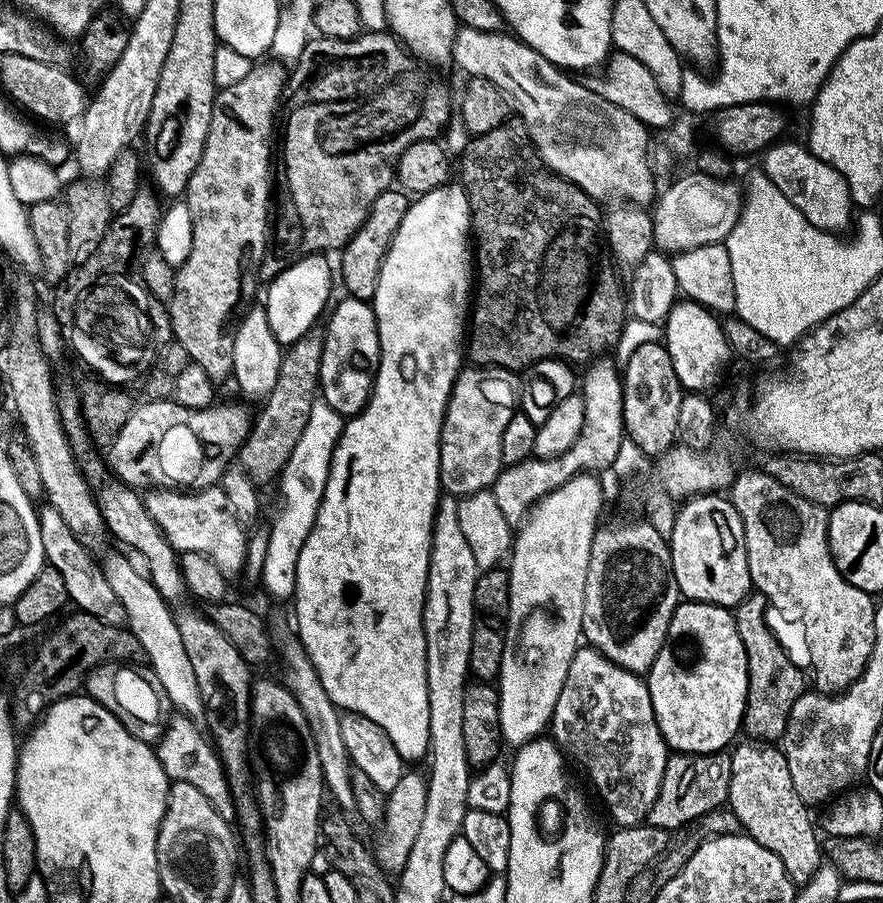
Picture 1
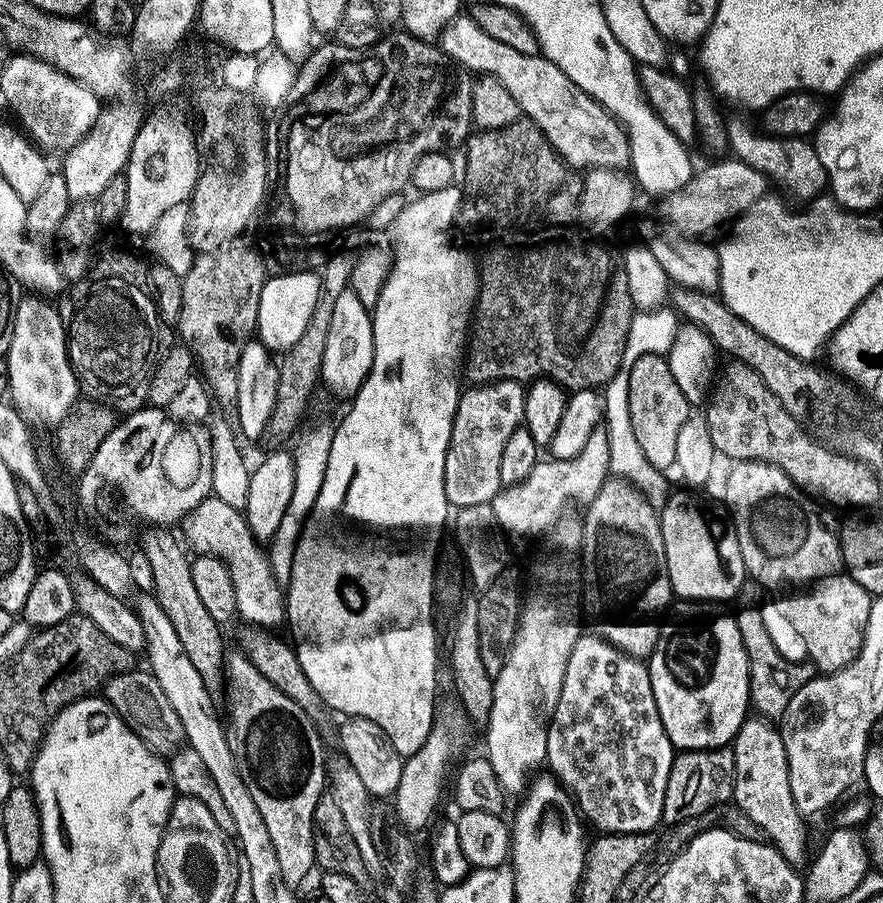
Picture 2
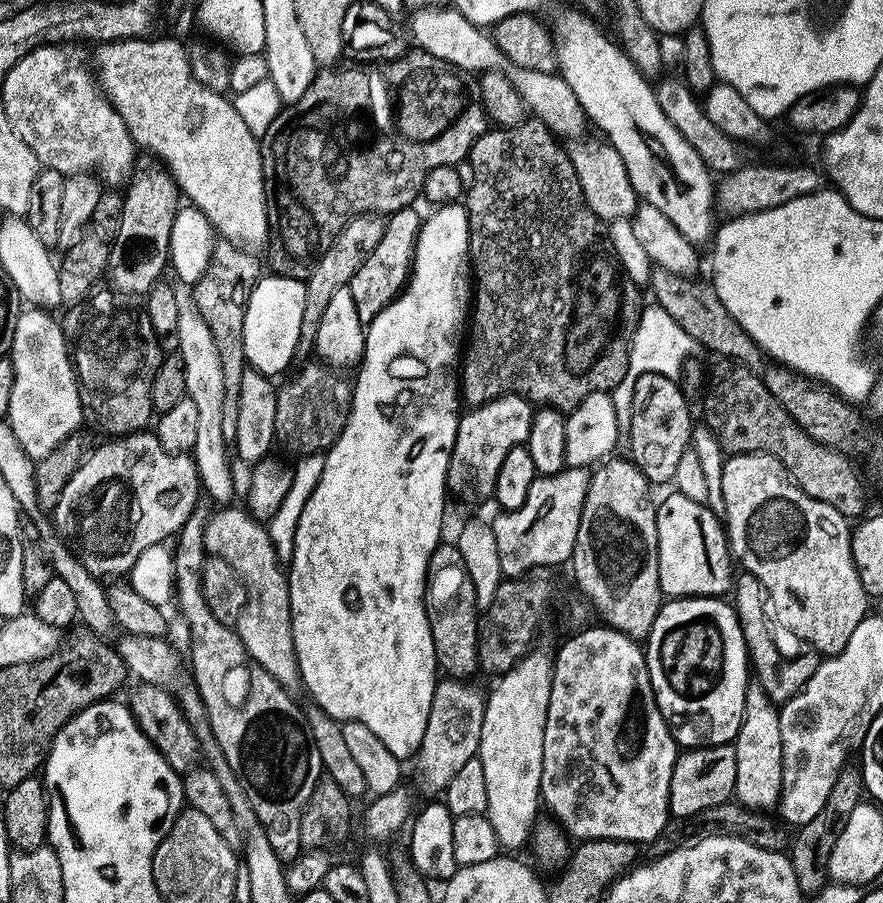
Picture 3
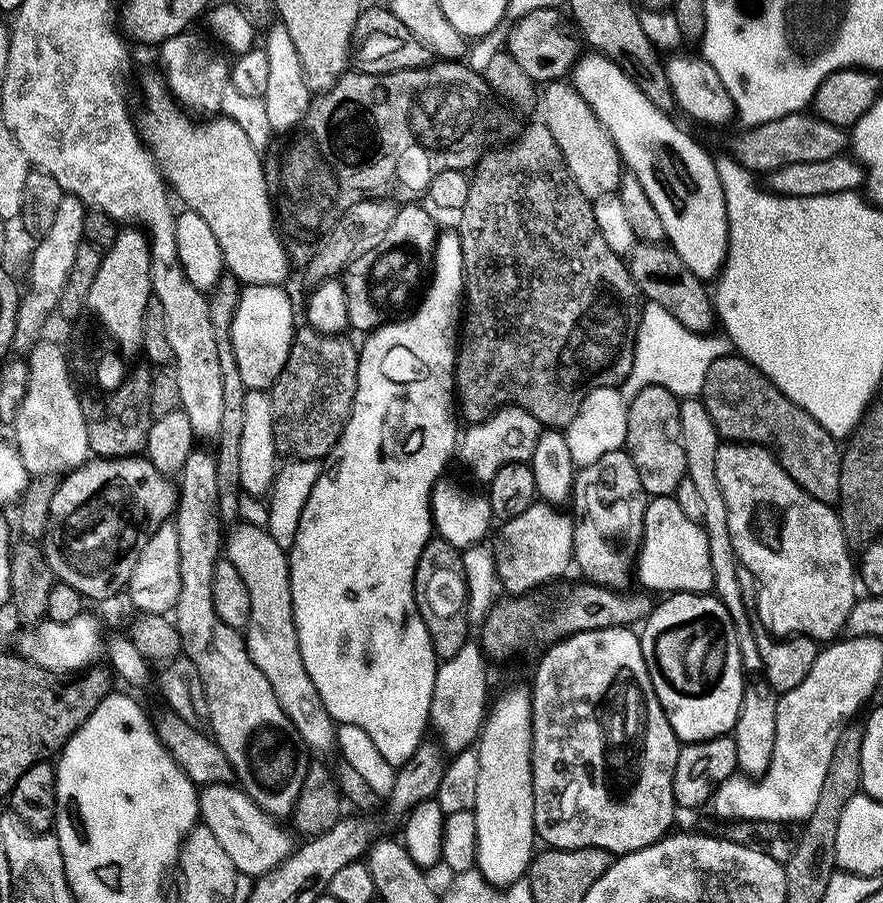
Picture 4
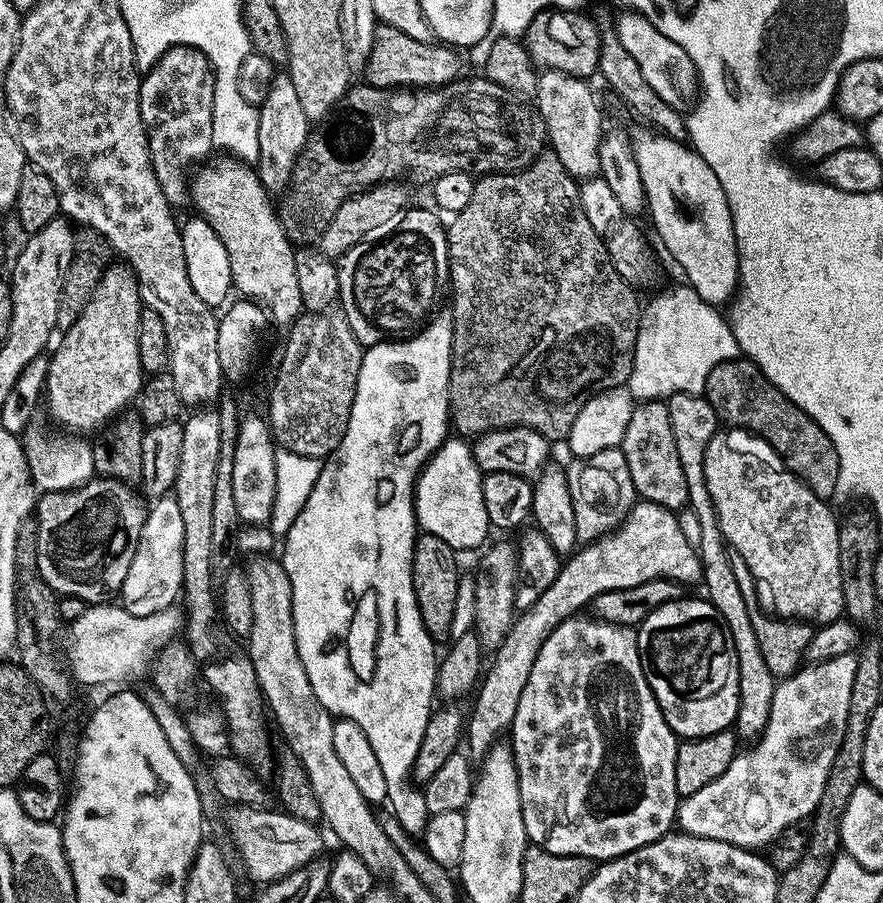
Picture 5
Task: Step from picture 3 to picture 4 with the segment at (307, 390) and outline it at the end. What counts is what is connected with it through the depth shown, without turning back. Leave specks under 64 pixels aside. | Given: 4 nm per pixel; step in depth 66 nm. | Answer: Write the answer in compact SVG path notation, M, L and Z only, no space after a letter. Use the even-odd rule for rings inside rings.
M311 330L297 335L288 364L270 390L277 457L288 462L324 462L339 446L354 410L360 369L359 347L344 339L348 338L322 336Z

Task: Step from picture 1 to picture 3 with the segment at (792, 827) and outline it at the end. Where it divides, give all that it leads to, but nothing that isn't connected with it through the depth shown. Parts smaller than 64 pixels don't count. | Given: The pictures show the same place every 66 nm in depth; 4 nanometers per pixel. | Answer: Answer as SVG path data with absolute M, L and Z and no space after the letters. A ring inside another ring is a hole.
M759 682L748 685L746 710L742 726L734 741L738 758L738 778L735 795L745 808L772 810L780 803L784 789L784 759L782 758L782 722L780 708L772 701L770 694L762 690ZM772 808L772 809L768 809Z

